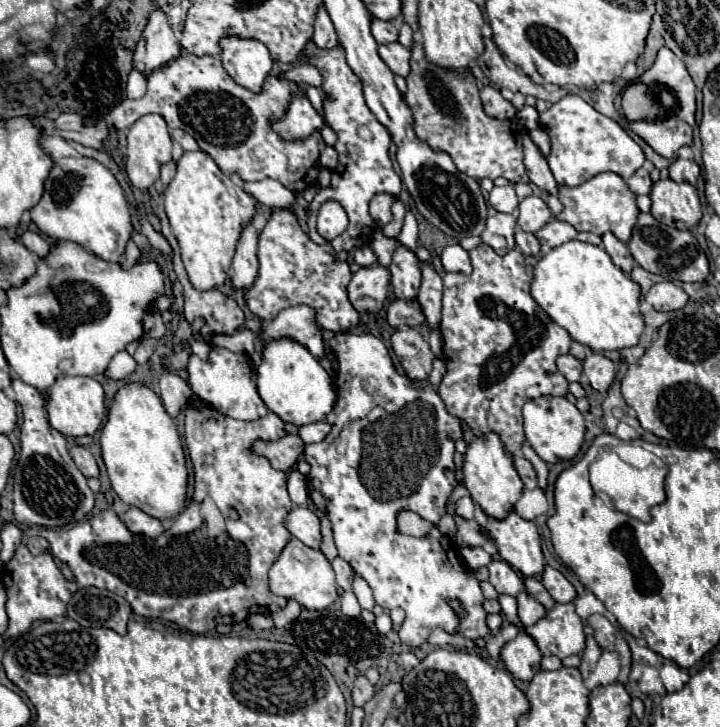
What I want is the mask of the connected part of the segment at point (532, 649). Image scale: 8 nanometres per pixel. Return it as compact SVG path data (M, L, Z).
M520 632L512 642L508 642L502 648L502 660L506 664L506 670L514 678L520 678L524 682L532 680L532 676L540 666L540 658L542 658L542 652L538 644L526 632Z

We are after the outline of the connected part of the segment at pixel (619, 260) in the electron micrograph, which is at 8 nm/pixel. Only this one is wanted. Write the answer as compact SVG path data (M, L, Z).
M606 232L606 234L602 236L602 240L604 240L604 250L610 254L612 262L614 262L622 272L630 274L630 270L632 270L632 266L634 266L634 258L632 258L628 246L626 246L624 242L620 242L612 232Z

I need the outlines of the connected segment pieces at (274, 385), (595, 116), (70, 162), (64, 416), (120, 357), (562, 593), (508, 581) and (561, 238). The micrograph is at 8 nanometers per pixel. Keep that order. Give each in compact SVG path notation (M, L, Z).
M272 340L262 350L262 364L256 370L258 374L258 394L280 420L304 426L324 420L336 400L334 384L320 362L298 342L294 340Z
M574 94L564 96L560 102L542 112L540 126L548 132L552 142L548 166L558 186L580 186L602 172L616 172L628 180L646 160L642 148L612 118L596 112L588 102Z
M60 158L44 184L44 196L30 210L32 222L46 236L62 242L80 244L84 250L106 262L120 262L126 246L136 232L132 226L132 212L122 186L114 174L92 158Z
M58 376L56 384L46 390L46 412L52 428L62 432L66 438L78 438L84 434L94 434L104 416L106 416L106 402L104 402L104 388L98 380L86 376Z
M124 350L124 352L118 352L112 362L108 364L108 368L104 370L104 376L106 378L112 378L112 380L124 380L128 378L136 368L136 362L134 358Z
M548 564L544 566L544 572L542 572L540 580L542 580L542 584L546 586L546 590L550 592L550 596L556 602L572 602L576 598L574 586L552 566L548 566Z
M504 560L490 562L488 570L490 570L490 582L500 594L516 596L524 588L522 576L510 564L506 564Z
M558 218L550 220L544 228L540 228L540 232L536 234L536 238L540 240L542 246L548 246L548 248L556 248L568 240L572 240L572 226L568 222L562 222Z

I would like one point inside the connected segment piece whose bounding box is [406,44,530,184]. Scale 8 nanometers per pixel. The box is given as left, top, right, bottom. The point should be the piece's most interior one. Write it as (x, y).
(448, 116)

